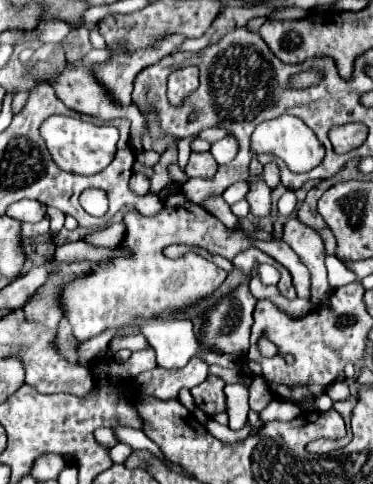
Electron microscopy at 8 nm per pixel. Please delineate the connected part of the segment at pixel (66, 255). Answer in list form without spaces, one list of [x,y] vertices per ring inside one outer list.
[[[82,240],[72,242],[72,244],[64,244],[60,248],[56,248],[54,252],[54,262],[56,264],[68,264],[68,262],[78,262],[78,260],[90,260],[90,262],[106,262],[112,256],[120,254],[120,250],[110,250],[110,248],[96,248],[90,246]]]

